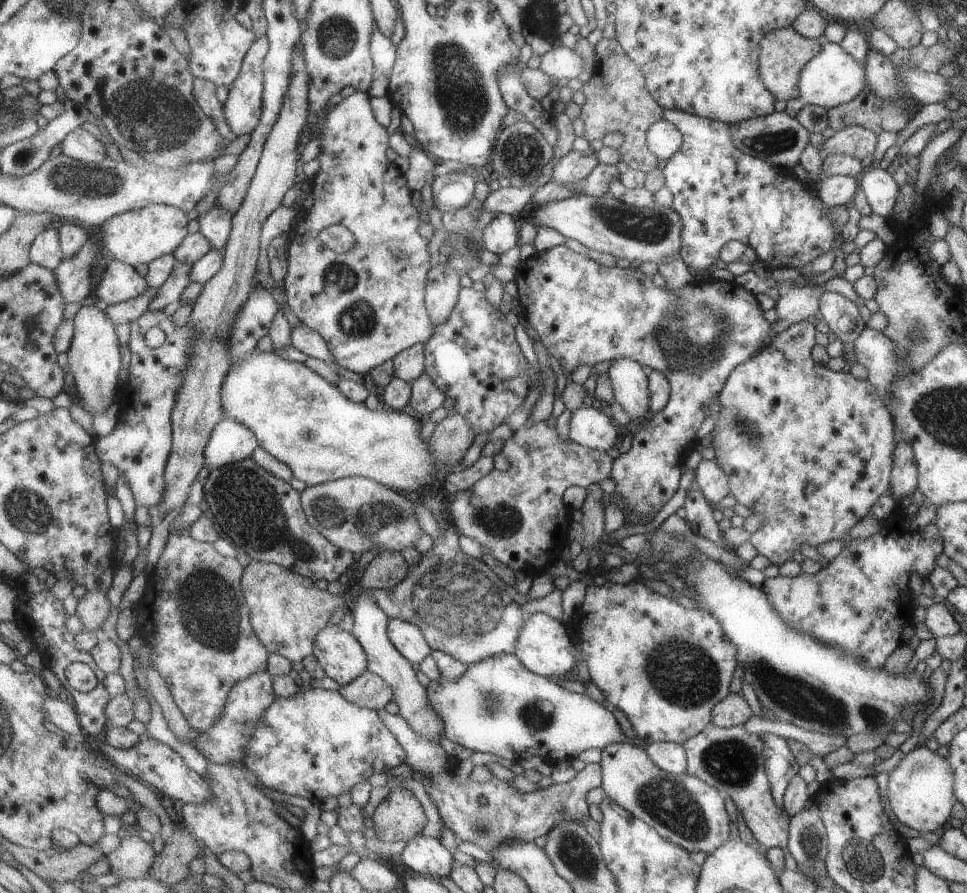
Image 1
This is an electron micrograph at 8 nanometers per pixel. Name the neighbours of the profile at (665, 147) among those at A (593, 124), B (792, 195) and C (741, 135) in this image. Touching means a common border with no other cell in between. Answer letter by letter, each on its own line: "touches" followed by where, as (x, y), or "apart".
A: touches (647, 145)
B: touches (680, 135)
C: apart

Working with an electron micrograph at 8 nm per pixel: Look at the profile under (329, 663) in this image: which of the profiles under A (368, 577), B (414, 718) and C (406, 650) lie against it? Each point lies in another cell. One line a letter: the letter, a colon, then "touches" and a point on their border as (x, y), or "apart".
A: apart
B: touches (362, 645)
C: apart

